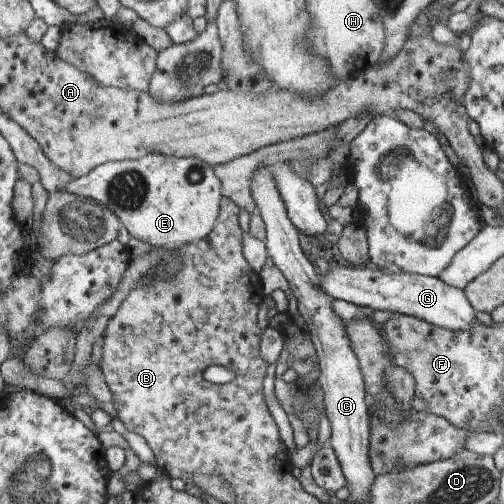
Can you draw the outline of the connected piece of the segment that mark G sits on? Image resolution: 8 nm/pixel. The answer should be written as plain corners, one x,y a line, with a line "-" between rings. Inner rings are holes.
337,263
328,274
319,276
321,286
333,298
373,308
373,311
389,311
408,315
431,325
451,331
469,330
476,321
473,308
465,298
463,290
443,284
437,277
409,275
403,272
387,274
369,266
356,268
353,265

